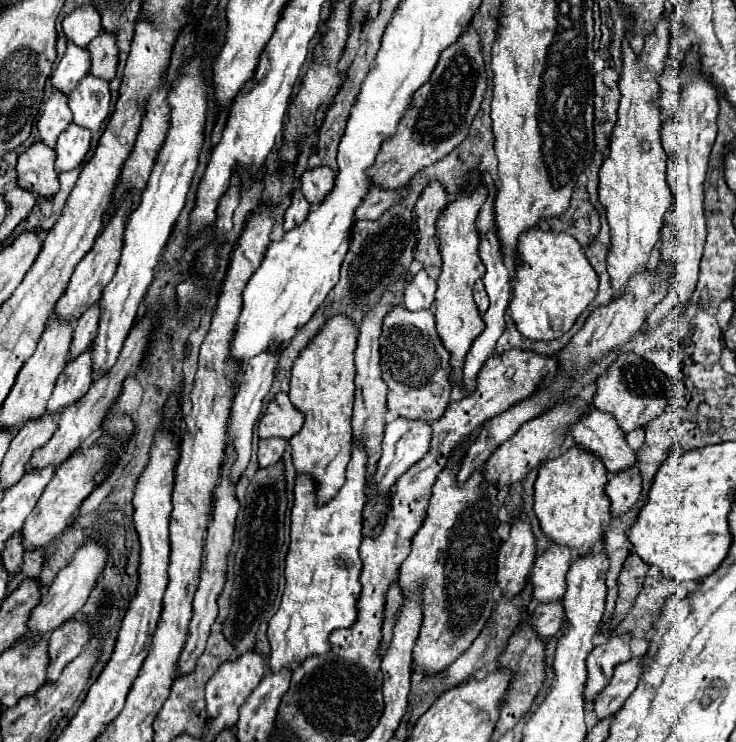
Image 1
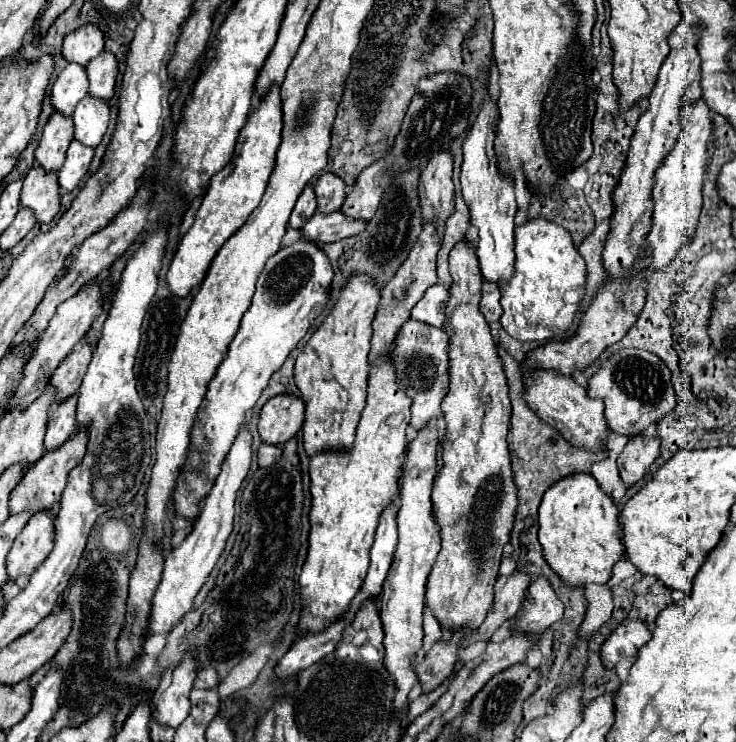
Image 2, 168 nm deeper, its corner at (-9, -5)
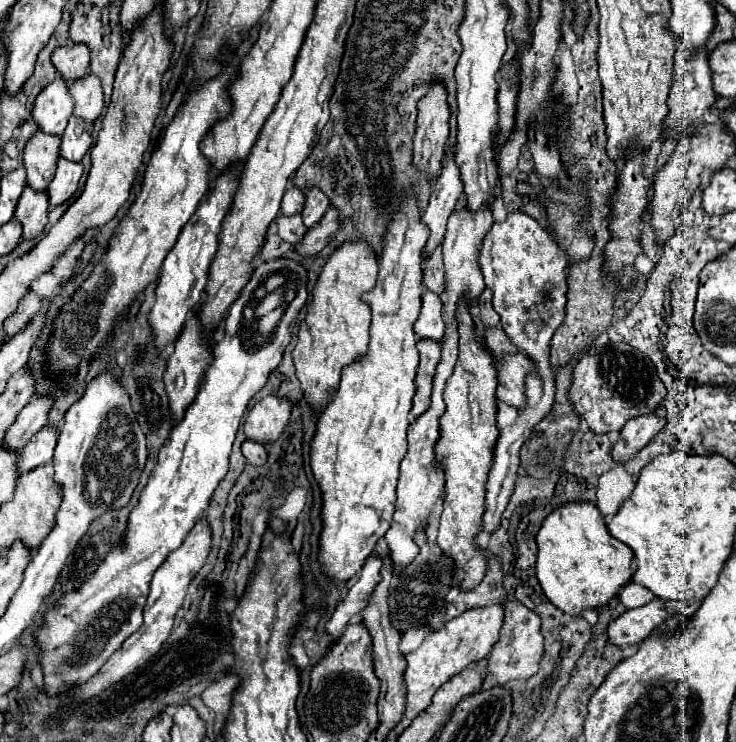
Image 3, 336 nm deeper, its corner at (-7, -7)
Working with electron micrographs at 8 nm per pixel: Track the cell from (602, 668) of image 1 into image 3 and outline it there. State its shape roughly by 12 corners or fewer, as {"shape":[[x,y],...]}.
{"shape":[[654,598],[608,626],[616,646],[640,644],[670,614]]}

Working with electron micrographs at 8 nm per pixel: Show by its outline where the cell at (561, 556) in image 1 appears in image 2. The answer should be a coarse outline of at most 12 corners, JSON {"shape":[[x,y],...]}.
{"shape":[[532,580],[514,628],[544,632],[562,618],[564,604],[550,582]]}

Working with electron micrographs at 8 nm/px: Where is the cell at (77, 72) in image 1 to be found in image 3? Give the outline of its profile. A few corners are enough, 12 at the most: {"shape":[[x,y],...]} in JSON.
{"shape":[[56,78],[36,96],[32,120],[60,136],[70,116],[68,84]]}

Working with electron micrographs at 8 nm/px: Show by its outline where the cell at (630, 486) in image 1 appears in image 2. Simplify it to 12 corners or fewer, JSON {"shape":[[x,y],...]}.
{"shape":[[640,436],[618,456],[618,470],[628,488],[644,480],[660,454],[660,440]]}

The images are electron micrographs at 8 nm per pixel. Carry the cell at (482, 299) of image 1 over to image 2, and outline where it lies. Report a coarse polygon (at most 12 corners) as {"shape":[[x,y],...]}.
{"shape":[[482,284],[480,312],[488,324],[500,318],[500,290]]}

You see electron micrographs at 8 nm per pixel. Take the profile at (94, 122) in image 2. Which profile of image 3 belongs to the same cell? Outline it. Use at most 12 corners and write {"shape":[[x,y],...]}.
{"shape":[[70,118],[60,136],[60,156],[80,162],[92,146],[90,126]]}

